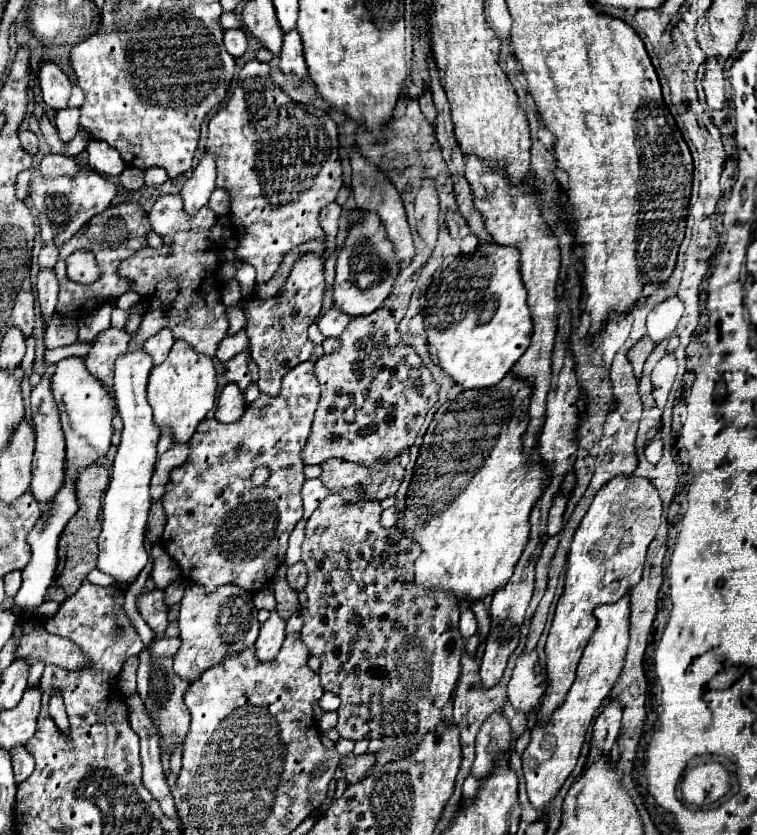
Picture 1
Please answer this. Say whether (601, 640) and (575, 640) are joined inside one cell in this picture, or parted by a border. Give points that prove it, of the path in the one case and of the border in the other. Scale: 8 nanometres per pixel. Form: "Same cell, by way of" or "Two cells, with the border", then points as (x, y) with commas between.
Two cells, with the border (567, 694), (574, 684), (576, 669), (582, 653), (597, 627), (597, 621), (593, 614), (594, 609), (600, 605), (615, 603), (624, 595), (629, 594)

